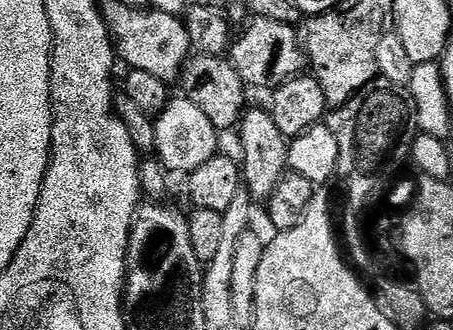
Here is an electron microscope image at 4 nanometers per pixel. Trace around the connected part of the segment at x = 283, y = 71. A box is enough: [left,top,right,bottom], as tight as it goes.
[231,16,306,89]

